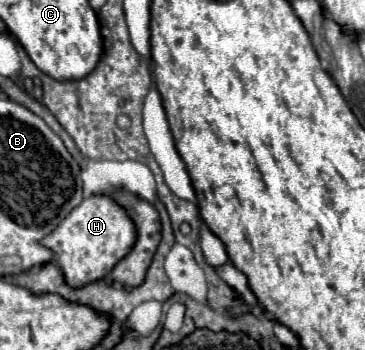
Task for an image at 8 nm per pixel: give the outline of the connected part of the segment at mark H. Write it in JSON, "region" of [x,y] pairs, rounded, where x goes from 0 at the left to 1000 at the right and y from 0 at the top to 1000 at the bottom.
{"region":[[[252,557],[230,569],[192,614],[110,694],[148,717],[142,751],[170,774],[186,820],[219,826],[258,803],[285,797],[307,763],[362,711],[373,689],[373,654],[345,603],[318,586],[301,563]]]}

